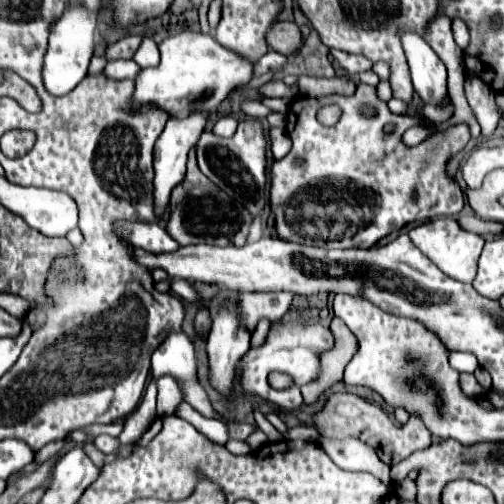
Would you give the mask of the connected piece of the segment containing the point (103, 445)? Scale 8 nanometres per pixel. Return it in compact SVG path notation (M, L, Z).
M99 435L95 439L95 447L103 453L115 453L117 451L115 447L119 447L119 441L117 441L117 437L111 437L111 435Z

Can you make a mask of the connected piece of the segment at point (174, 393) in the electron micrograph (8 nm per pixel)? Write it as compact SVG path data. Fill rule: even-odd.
M163 375L157 379L157 387L159 387L157 413L159 415L171 415L173 409L177 407L177 401L179 401L179 391L177 391L175 379L169 375Z

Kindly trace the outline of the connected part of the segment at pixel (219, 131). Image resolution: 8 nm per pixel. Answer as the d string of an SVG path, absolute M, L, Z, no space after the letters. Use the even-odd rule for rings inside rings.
M225 115L225 117L221 117L221 119L215 123L213 133L215 133L215 135L219 135L219 137L231 137L231 135L235 133L235 125L237 125L235 117Z

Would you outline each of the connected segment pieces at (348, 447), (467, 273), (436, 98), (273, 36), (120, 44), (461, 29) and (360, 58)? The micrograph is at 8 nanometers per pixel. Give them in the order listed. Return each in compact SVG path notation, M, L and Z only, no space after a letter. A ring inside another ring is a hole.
M321 439L321 447L327 451L327 455L341 467L351 471L367 471L373 473L379 481L385 481L385 485L393 485L393 479L389 475L389 465L385 465L377 453L361 443L359 439Z
M441 217L441 219L431 219L427 223L421 223L409 231L411 241L433 261L437 267L441 267L447 273L455 273L455 279L463 279L463 283L471 283L477 273L477 259L483 249L483 237L463 231L457 223L455 217Z
M403 33L401 45L413 71L413 87L429 105L439 105L447 97L447 73L443 61L417 33Z
M277 21L271 31L267 33L267 43L279 51L279 53L285 53L287 57L289 55L295 55L299 53L301 45L303 45L303 35L301 35L301 29L295 25L295 23L281 23Z
M127 35L107 47L107 59L131 59L141 45L141 35Z
M453 21L453 39L457 41L457 45L461 47L461 49L465 49L467 45L469 45L469 29L467 29L467 25L463 23L463 21Z
M331 49L333 57L339 61L339 65L349 73L363 73L367 69L373 67L373 61L367 59L365 55L357 55L357 53L347 53L347 51L337 51L337 49Z

